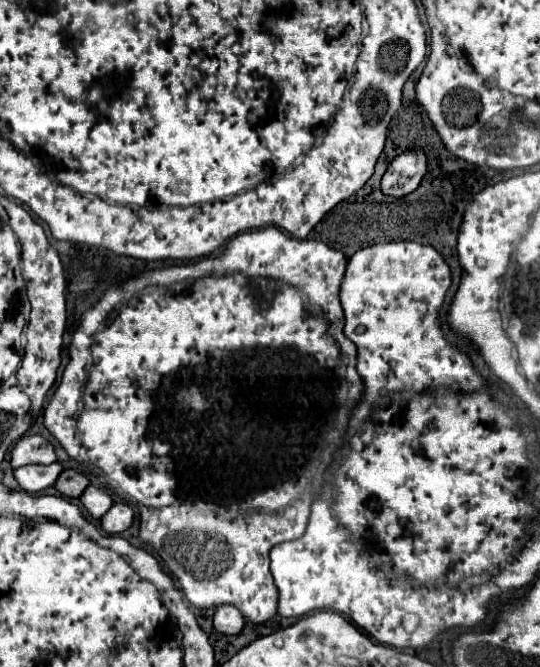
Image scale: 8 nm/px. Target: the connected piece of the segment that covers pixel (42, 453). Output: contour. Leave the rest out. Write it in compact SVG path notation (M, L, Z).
M24 436L12 450L12 468L28 464L52 464L56 460L54 446L44 436Z

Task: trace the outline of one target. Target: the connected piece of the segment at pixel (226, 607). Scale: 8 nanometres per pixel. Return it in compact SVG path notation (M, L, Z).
M222 604L214 612L214 628L220 634L238 634L244 626L242 612L232 604Z

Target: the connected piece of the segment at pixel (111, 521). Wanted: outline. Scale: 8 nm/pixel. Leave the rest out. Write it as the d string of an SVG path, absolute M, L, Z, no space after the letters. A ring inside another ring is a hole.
M114 504L104 516L102 516L102 528L108 534L120 534L128 530L134 522L134 512L128 504Z

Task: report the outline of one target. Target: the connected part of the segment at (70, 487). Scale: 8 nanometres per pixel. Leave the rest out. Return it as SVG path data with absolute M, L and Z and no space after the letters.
M64 470L58 478L56 488L68 498L80 498L88 484L90 484L90 478L80 474L78 470Z

